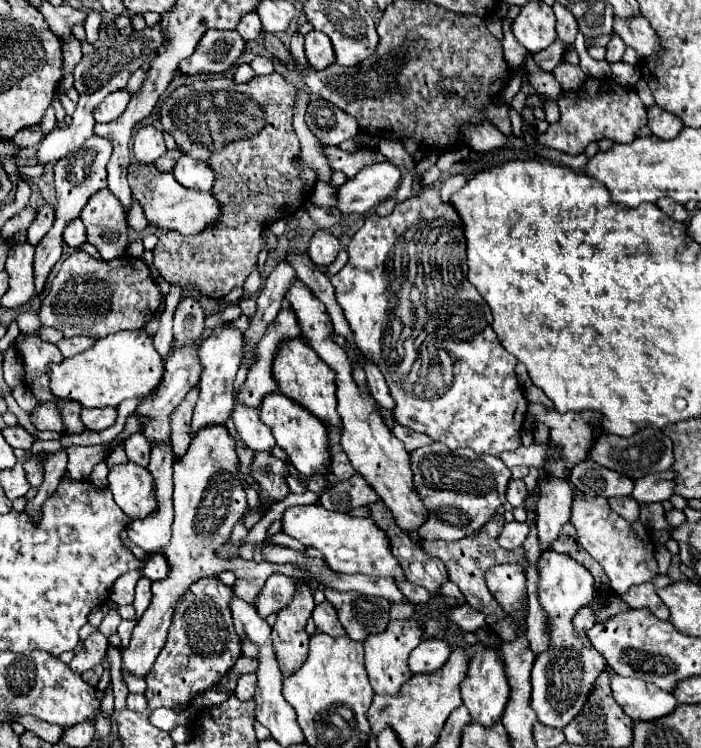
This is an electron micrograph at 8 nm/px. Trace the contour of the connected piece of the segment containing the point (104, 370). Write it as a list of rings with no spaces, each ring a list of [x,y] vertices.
[[[145,330],[115,332],[59,364],[51,364],[49,388],[57,400],[79,402],[83,408],[119,406],[127,398],[137,398],[151,392],[163,376],[163,358],[153,348],[153,340]]]

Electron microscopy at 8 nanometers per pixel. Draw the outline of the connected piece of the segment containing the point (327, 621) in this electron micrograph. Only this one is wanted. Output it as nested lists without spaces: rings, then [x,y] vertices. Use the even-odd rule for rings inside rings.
[[[327,600],[315,606],[315,610],[313,610],[313,622],[315,622],[317,630],[323,632],[323,634],[329,634],[329,636],[343,636],[345,634],[343,626],[339,624],[335,608]]]

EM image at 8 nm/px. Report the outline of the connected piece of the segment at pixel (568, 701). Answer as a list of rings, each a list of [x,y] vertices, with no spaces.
[[[553,550],[541,554],[539,574],[539,604],[547,614],[549,628],[545,632],[549,636],[549,648],[537,654],[533,666],[531,706],[541,724],[565,728],[583,710],[583,704],[587,704],[587,694],[595,688],[599,672],[607,668],[605,658],[589,644],[587,638],[581,638],[573,626],[573,616],[595,598],[595,582],[587,568]]]

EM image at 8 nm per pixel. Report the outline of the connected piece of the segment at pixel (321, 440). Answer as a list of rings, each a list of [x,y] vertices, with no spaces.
[[[269,392],[263,404],[259,406],[259,418],[263,424],[271,428],[275,442],[285,450],[291,464],[299,470],[303,478],[309,478],[313,472],[325,470],[331,458],[331,452],[329,452],[325,424],[317,416],[309,414],[301,404],[295,404],[295,400],[283,396],[281,392]]]

